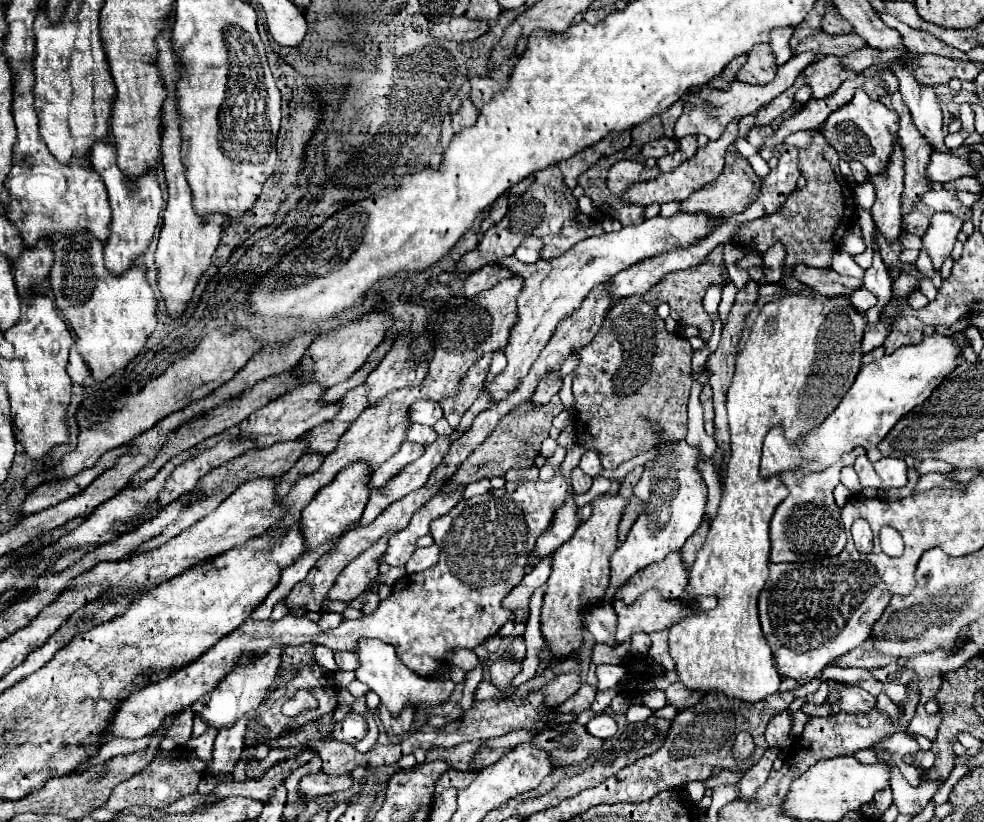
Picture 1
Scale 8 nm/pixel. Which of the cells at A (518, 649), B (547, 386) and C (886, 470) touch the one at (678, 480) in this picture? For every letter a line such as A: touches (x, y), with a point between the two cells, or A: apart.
A: apart
B: apart
C: apart

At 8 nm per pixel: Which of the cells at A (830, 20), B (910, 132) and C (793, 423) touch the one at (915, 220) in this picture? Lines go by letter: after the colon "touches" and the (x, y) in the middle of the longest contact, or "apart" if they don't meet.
A: apart
B: touches (912, 211)
C: apart

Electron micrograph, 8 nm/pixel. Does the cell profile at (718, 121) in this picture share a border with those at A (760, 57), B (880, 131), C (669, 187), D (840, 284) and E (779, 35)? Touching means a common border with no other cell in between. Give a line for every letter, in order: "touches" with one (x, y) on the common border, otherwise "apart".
A: touches (758, 84)
B: apart
C: touches (724, 129)
D: apart
E: touches (787, 60)

